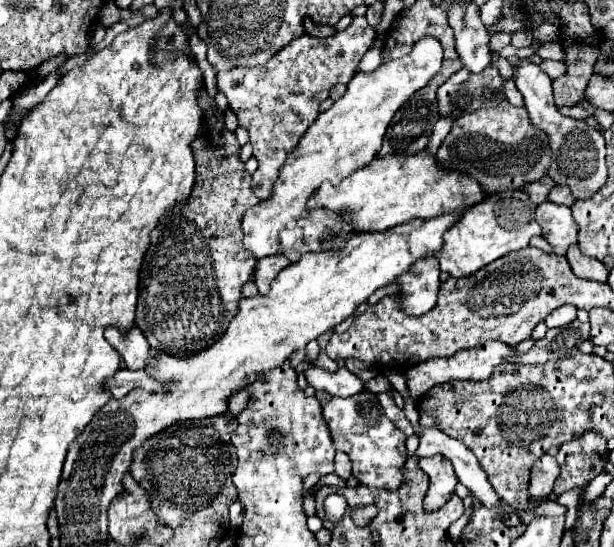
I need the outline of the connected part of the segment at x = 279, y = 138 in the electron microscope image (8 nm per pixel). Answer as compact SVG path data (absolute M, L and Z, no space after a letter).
M355 16L349 28L335 36L315 38L303 34L285 46L285 50L279 50L277 58L271 58L265 66L217 72L217 90L225 94L229 108L237 114L239 126L249 132L249 144L259 162L253 180L257 198L265 200L271 196L287 156L299 146L305 130L313 124L313 118L317 118L319 104L329 96L329 88L347 84L349 78L353 78L373 40L375 30L367 24L365 16Z

